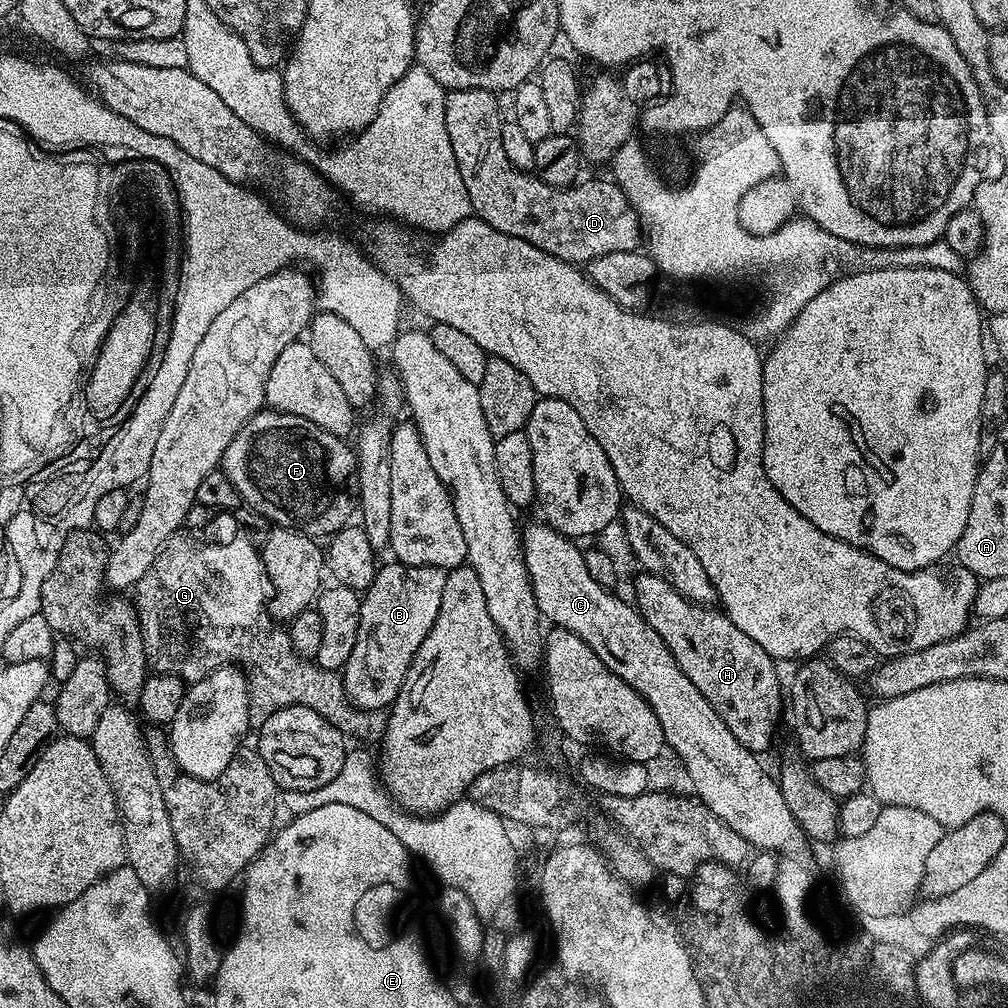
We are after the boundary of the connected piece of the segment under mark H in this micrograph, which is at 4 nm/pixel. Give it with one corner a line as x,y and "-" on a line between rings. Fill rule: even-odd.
640,574
634,604
645,622
658,630
670,654
674,654
674,662
682,666
682,674
702,690
702,698
706,698
706,702
718,710
718,718
730,726
730,734
751,752
764,754
776,736
780,707
786,704
785,693
784,696
780,693
777,661
766,654
754,638
742,634
723,611
707,604
696,604
678,594
661,576

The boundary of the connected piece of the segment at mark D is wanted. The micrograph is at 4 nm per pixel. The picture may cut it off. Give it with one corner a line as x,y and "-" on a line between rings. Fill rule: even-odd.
477,88
449,91
443,97
444,135
450,138
450,146
458,162
458,174
462,174
462,182
466,182
466,194
470,194
473,213
494,226
494,230
522,238
522,242
530,242
530,246
538,246
538,250
546,250
546,254
567,264
586,266
594,258
602,258
602,254
614,254
618,250
637,251
642,244
640,215
623,190
616,185
615,179
584,178
570,188
555,188
546,182
530,178
529,173
515,168
510,158
506,158
506,150
502,150
502,117
500,104
496,100
499,100
497,93

